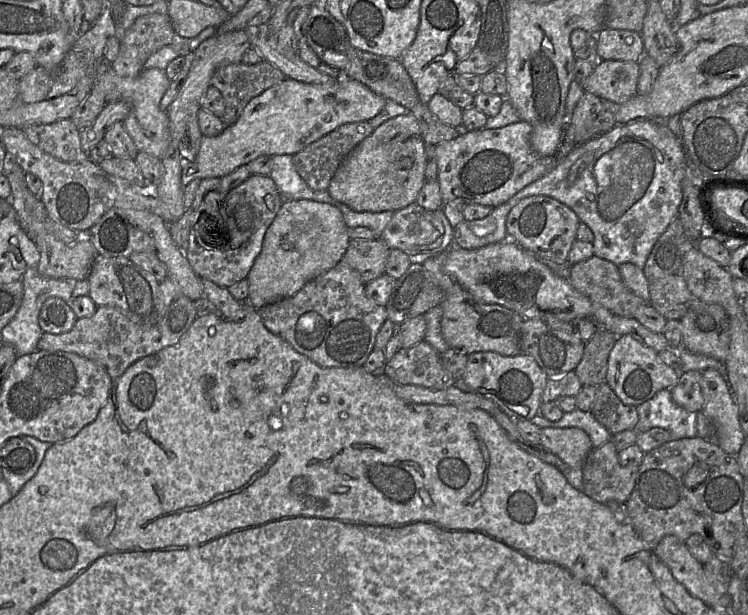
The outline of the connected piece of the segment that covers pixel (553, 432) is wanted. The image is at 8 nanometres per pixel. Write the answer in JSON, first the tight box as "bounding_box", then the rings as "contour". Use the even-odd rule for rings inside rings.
{"bounding_box":[539,428,593,468],"contour":[[[542,428],[539,446],[571,468],[581,468],[593,450],[589,436],[580,428]]]}

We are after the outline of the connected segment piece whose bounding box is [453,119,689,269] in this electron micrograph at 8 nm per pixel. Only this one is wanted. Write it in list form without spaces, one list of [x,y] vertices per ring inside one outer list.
[[[636,119],[616,125],[570,151],[549,173],[527,185],[507,202],[493,209],[482,219],[464,220],[454,228],[453,246],[466,250],[478,249],[508,239],[506,221],[511,209],[523,198],[545,195],[571,208],[581,222],[593,232],[594,255],[619,266],[632,263],[643,269],[648,256],[671,222],[678,217],[682,201],[682,181],[687,176],[689,159],[681,139],[663,120]]]

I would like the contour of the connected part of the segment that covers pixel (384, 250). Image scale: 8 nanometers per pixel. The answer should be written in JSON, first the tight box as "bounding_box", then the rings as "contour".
{"bounding_box":[340,238,390,284],"contour":[[[380,238],[352,239],[340,262],[358,272],[367,284],[385,273],[390,250]]]}

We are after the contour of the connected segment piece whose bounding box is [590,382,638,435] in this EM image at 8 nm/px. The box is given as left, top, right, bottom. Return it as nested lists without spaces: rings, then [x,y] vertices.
[[[605,382],[597,386],[590,412],[612,435],[637,427],[636,407],[622,403]]]

